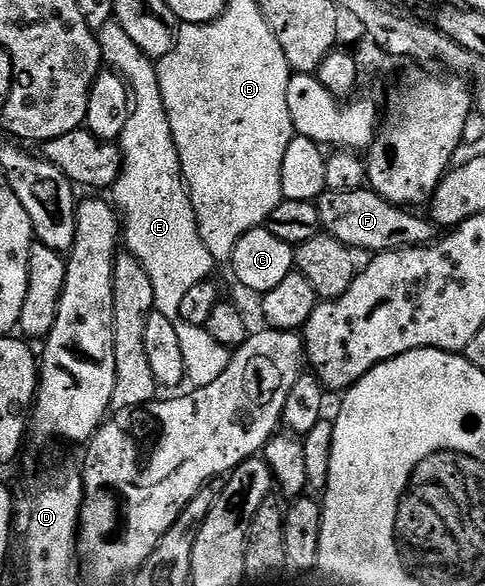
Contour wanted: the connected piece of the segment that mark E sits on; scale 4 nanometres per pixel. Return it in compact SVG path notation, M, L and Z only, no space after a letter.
M115 19L99 30L97 42L102 62L125 78L131 98L127 127L123 127L119 138L123 158L121 174L111 190L112 200L123 214L123 245L132 257L143 263L147 275L151 275L151 287L155 287L154 310L177 321L183 295L195 283L214 276L215 262L199 235L189 188L181 175L179 151L171 135L171 123L167 123L154 58L143 55Z

